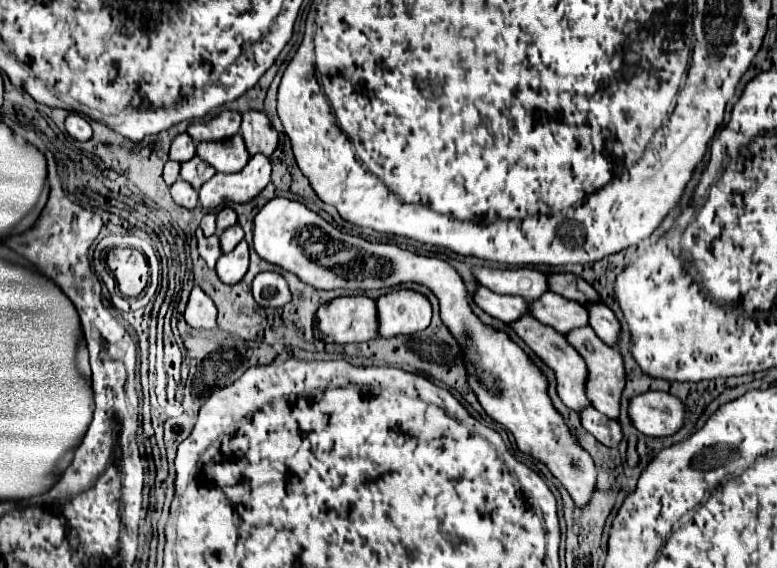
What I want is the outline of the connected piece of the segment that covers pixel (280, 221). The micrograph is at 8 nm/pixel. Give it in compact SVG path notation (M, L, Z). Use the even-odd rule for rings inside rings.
M272 198L266 202L266 206L256 214L254 218L254 250L260 258L266 262L278 264L280 268L296 274L300 282L316 288L316 290L336 290L336 288L346 288L346 290L368 290L368 288L392 288L402 282L418 282L422 286L428 286L436 298L440 300L440 314L442 322L448 326L448 330L458 338L460 350L462 350L462 360L468 368L468 384L472 386L476 398L480 400L482 408L486 414L506 426L514 438L516 444L522 452L532 454L536 460L542 460L550 472L568 488L570 496L574 502L584 504L590 498L590 492L596 482L596 470L592 464L592 458L582 450L568 428L562 422L562 416L554 410L548 394L546 394L546 380L540 374L540 370L528 360L528 356L504 334L498 330L492 330L484 326L470 310L468 298L466 298L466 288L458 272L442 258L438 256L418 256L408 250L402 250L400 246L394 244L372 244L360 236L350 236L328 224L324 218L320 218L316 212L308 210L304 204L288 198Z

